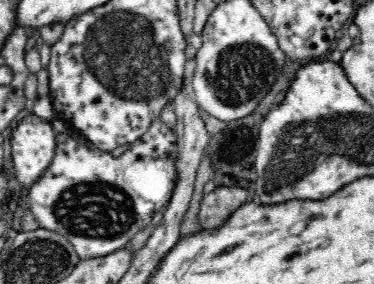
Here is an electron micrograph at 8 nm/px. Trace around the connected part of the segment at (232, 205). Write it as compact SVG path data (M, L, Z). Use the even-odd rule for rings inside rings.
M216 185L200 203L199 221L202 230L219 229L248 199L248 189L243 186Z

